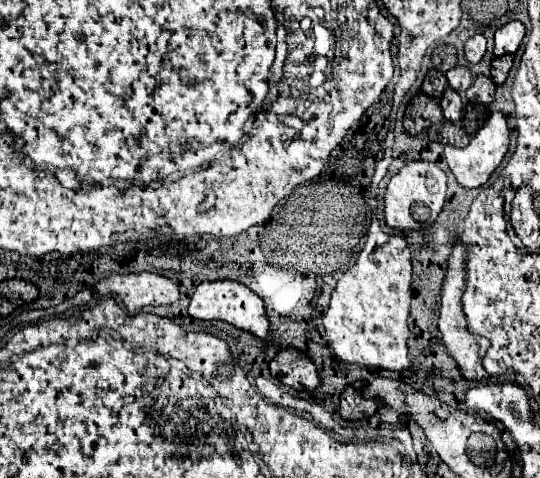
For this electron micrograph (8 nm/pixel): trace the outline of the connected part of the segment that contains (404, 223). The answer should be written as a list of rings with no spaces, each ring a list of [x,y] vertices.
[[[413,161],[403,167],[395,177],[391,177],[385,191],[385,221],[389,227],[397,229],[429,229],[445,203],[447,177],[445,173],[429,161]]]

